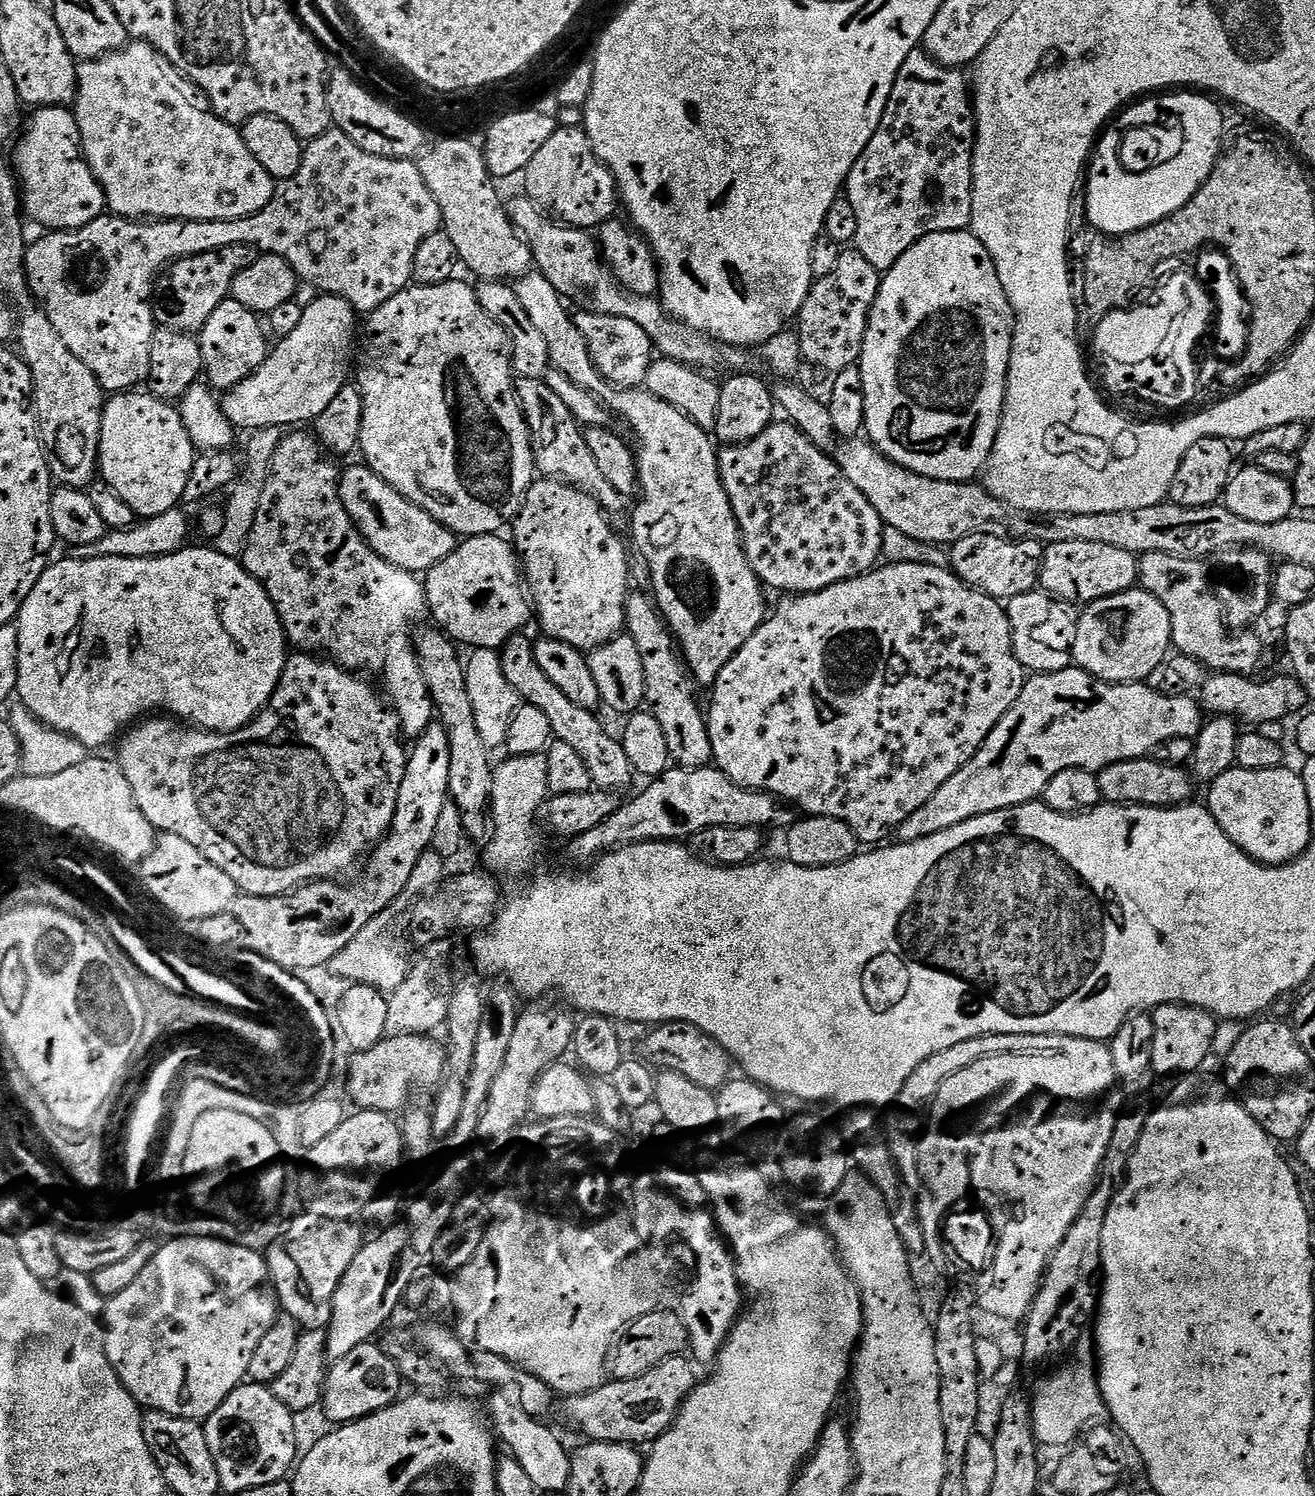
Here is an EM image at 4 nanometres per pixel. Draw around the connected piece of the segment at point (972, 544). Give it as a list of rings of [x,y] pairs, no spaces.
[[[992,530],[975,532],[951,545],[951,571],[971,588],[979,588],[1001,602],[1037,591],[1045,545],[1035,538],[1012,541],[1004,536],[995,536],[994,533]]]

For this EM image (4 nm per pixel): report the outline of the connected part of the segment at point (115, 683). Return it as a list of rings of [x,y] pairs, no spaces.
[[[185,546],[178,552],[160,557],[96,557],[89,560],[68,558],[58,561],[57,564],[56,561],[49,563],[44,569],[42,578],[38,578],[34,590],[30,590],[14,623],[18,630],[16,692],[18,697],[20,696],[19,703],[33,712],[49,728],[64,732],[72,739],[82,742],[89,750],[100,748],[103,744],[110,743],[112,739],[115,741],[133,722],[157,710],[163,710],[200,730],[209,732],[238,730],[250,723],[266,707],[268,699],[278,686],[286,659],[284,627],[274,610],[274,602],[270,602],[263,584],[248,573],[237,557],[235,560],[234,557],[227,556],[224,552],[215,552],[212,548]]]

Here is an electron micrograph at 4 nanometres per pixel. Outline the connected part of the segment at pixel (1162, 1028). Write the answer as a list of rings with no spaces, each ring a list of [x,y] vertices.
[[[1163,1004],[1153,1008],[1151,1013],[1154,1022],[1154,1054],[1152,1055],[1152,1072],[1160,1076],[1184,1078],[1196,1074],[1212,1056],[1214,1034],[1217,1019],[1212,1013],[1186,1006],[1185,1004]]]

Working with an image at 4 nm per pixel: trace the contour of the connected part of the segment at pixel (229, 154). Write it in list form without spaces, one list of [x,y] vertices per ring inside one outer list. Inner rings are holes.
[[[129,42],[116,52],[107,52],[96,60],[85,60],[76,65],[76,99],[74,101],[74,115],[78,134],[80,135],[80,148],[84,151],[84,160],[90,166],[94,178],[102,186],[104,202],[107,211],[114,216],[123,216],[125,220],[237,220],[253,216],[258,210],[270,202],[274,194],[277,181],[266,170],[262,170],[262,162],[246,150],[246,142],[241,129],[234,124],[227,124],[215,112],[207,107],[199,108],[188,97],[190,84],[182,78],[181,73],[173,68],[171,60],[165,53],[159,52],[154,45],[147,42]]]

